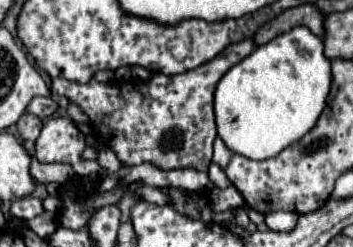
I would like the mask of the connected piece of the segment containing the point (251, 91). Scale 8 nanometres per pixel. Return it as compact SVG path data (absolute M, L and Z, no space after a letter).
M297 26L257 46L221 78L215 90L217 134L233 152L251 160L267 160L315 126L325 108L329 88L331 62L323 54L321 38Z

